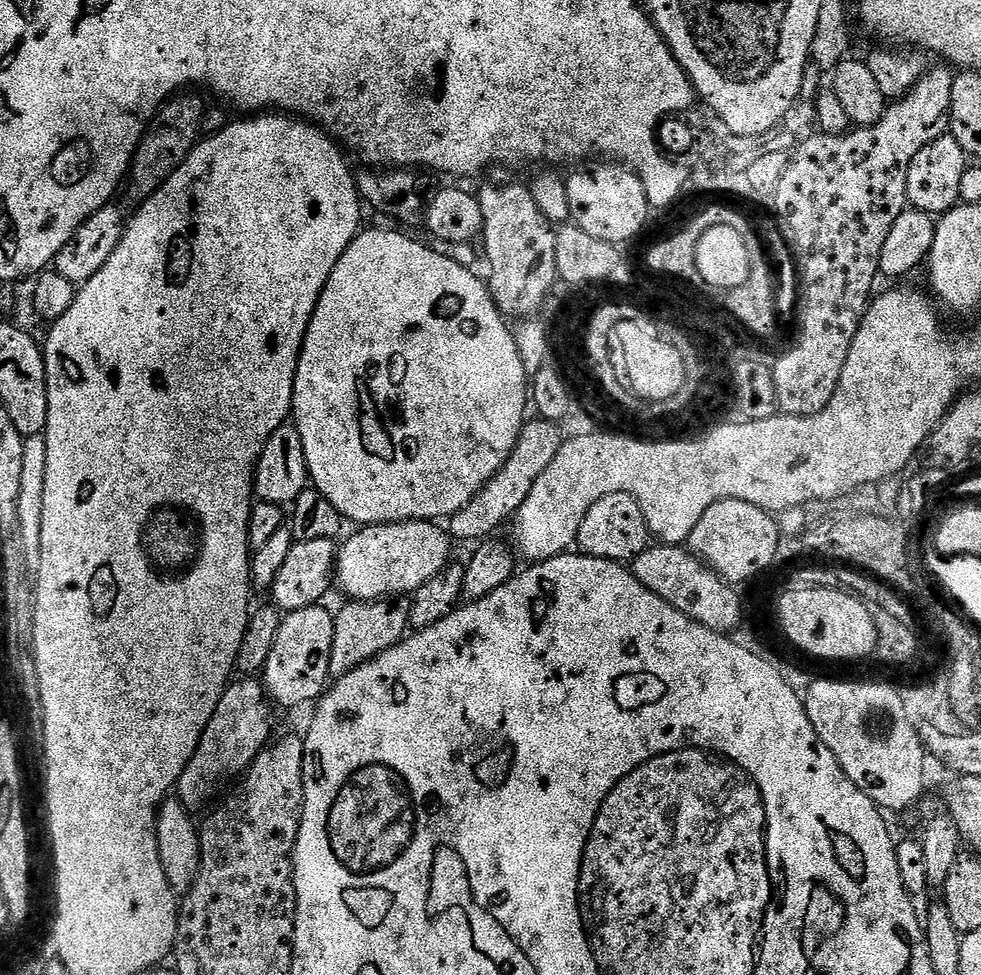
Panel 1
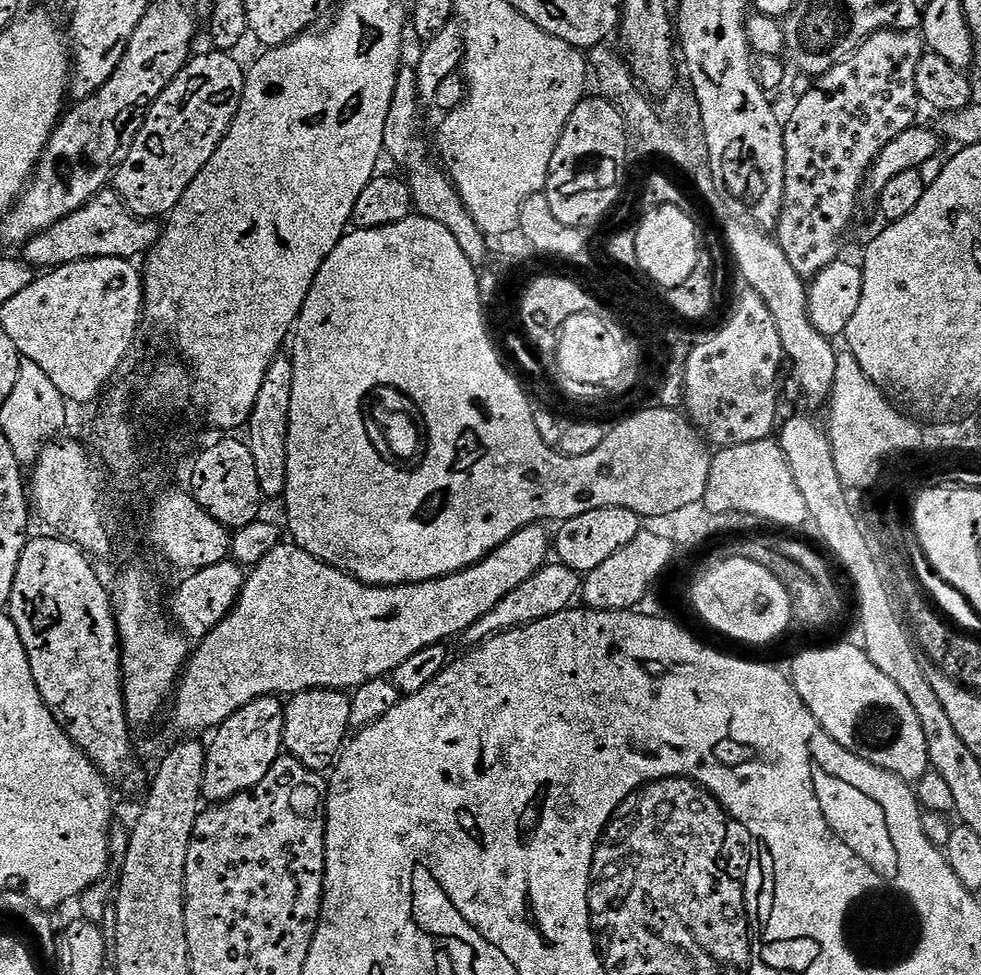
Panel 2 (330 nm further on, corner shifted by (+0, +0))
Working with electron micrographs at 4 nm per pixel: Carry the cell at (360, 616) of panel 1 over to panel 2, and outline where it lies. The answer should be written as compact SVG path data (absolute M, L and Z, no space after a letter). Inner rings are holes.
M312 688L308 692L297 692L287 701L284 710L284 748L287 755L301 760L307 768L327 769L349 739L351 713L352 697L347 691Z

